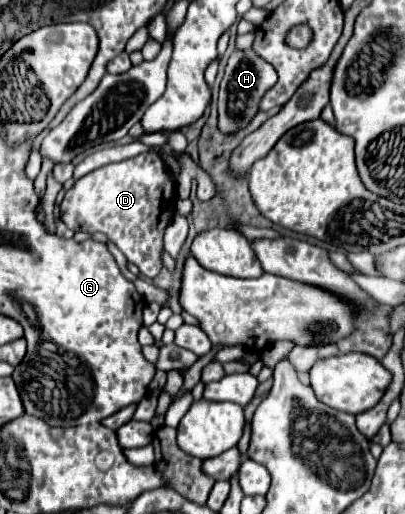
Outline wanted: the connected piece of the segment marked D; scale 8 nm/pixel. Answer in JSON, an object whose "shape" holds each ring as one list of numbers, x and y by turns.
{"shape":[[143,153,135,159,99,167,75,181,61,201,61,221,73,231,105,233,127,261,139,267,143,277,153,279,163,267,163,235,173,221,175,199,175,181,163,159,157,153]]}

